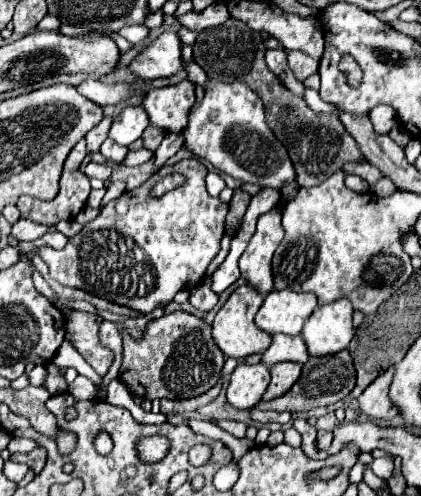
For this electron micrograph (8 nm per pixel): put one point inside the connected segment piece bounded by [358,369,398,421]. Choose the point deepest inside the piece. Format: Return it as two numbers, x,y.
375,403

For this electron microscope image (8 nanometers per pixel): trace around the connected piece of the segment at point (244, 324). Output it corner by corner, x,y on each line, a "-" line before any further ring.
242,285
222,305
222,309
218,311
218,315
216,315
214,323
212,323
212,339
220,347
220,351
224,353
224,357
234,357
234,359
242,361
244,357
248,357
252,353
264,353
270,347
272,335
264,333
254,323
254,315
258,313
262,301
264,301
264,297
254,287

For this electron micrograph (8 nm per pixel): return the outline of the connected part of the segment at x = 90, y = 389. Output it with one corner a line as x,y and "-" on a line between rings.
81,375
69,384
68,391
74,395
74,399
94,399
96,395
95,385
87,377

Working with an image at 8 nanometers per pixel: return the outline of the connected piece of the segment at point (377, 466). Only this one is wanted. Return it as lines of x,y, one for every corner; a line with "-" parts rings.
374,459
372,461
372,469
380,479
390,479
392,471
394,471
394,461
392,459

